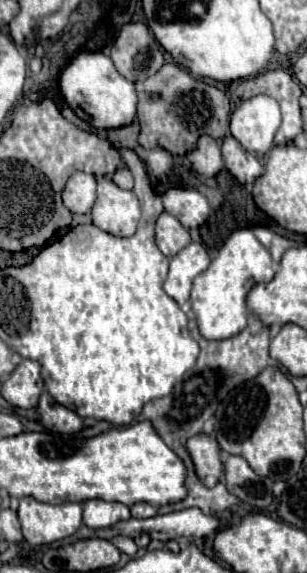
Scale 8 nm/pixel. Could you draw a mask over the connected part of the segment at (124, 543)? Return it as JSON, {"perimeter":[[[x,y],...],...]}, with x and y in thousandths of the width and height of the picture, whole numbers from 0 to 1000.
{"perimeter":[[[368,937],[362,948],[394,962],[394,965],[414,965],[420,972],[440,972],[446,969],[446,951],[427,937]]]}

